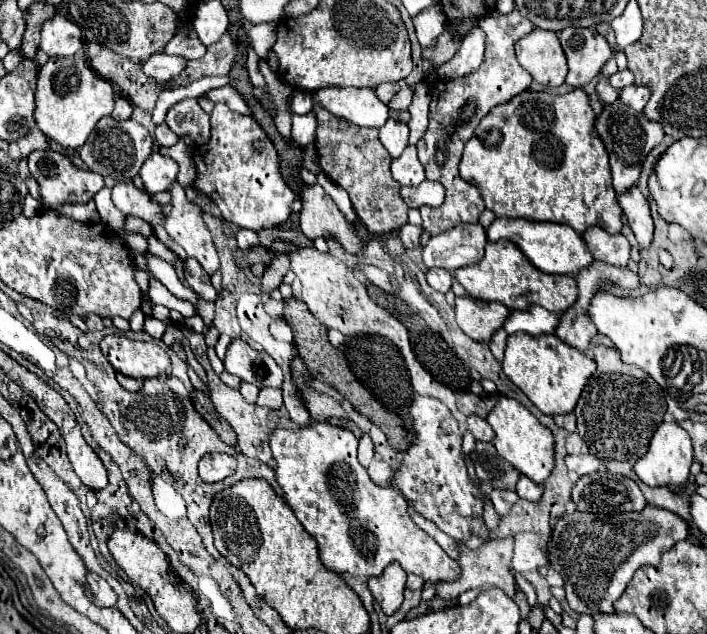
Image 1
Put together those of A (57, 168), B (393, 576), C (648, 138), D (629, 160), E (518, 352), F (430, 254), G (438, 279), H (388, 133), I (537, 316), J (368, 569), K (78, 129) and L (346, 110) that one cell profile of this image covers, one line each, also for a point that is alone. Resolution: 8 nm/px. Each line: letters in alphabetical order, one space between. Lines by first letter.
A
B
C D
E
F
G
H
I
J
K
L

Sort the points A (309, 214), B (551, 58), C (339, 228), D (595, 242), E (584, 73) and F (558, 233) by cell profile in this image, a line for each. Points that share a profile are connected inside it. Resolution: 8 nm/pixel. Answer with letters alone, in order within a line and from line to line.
A C
B
D
E
F

